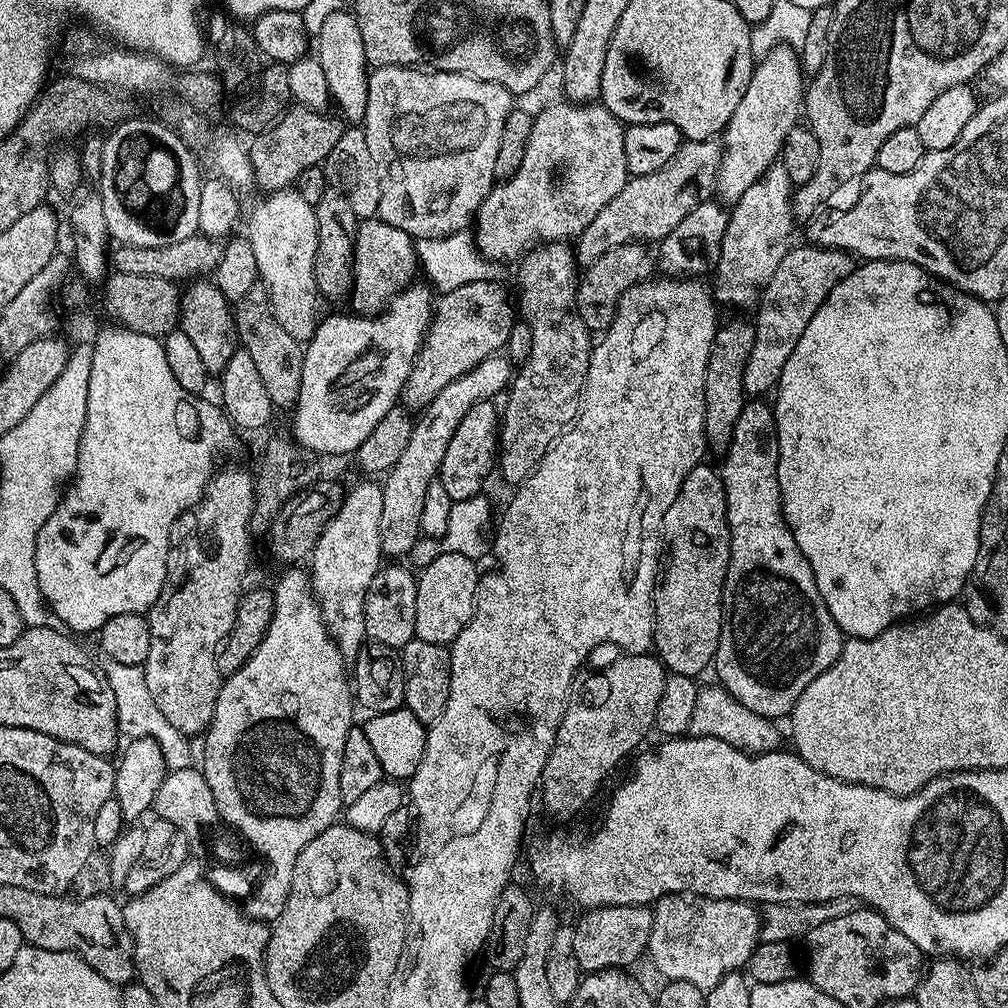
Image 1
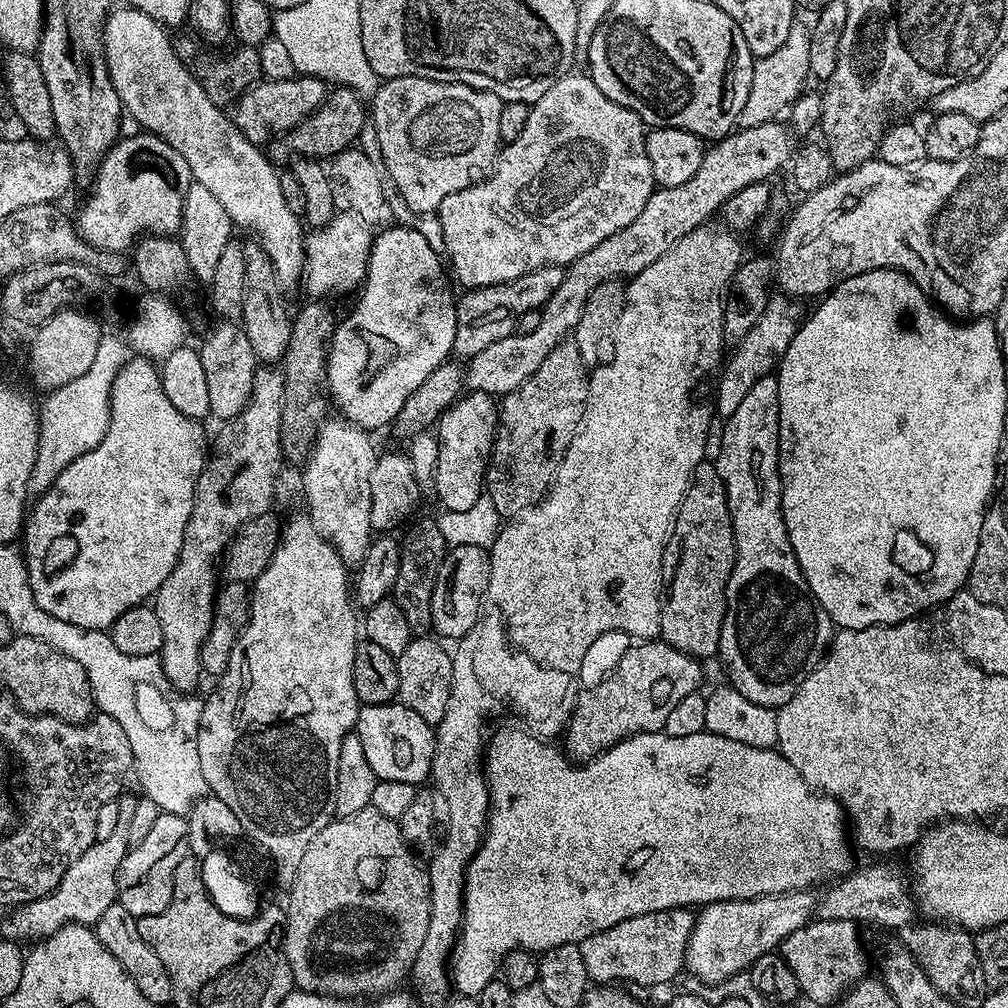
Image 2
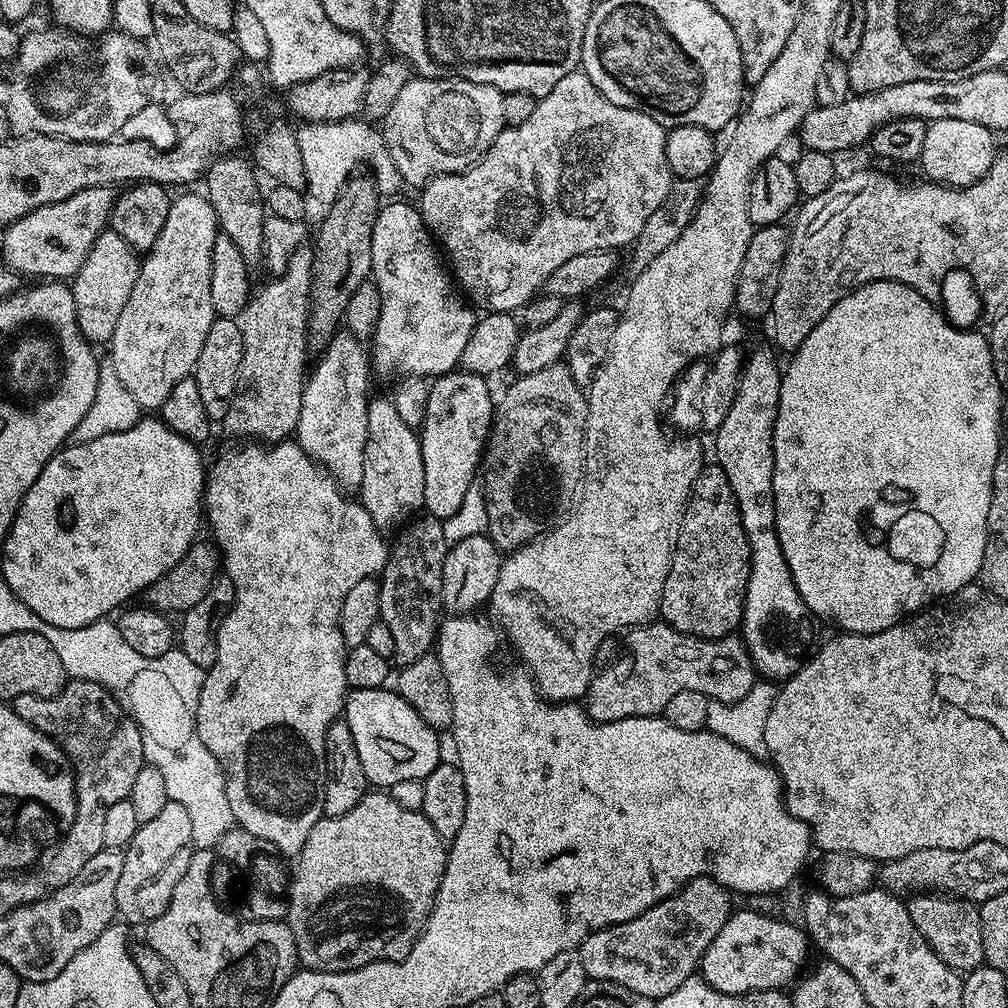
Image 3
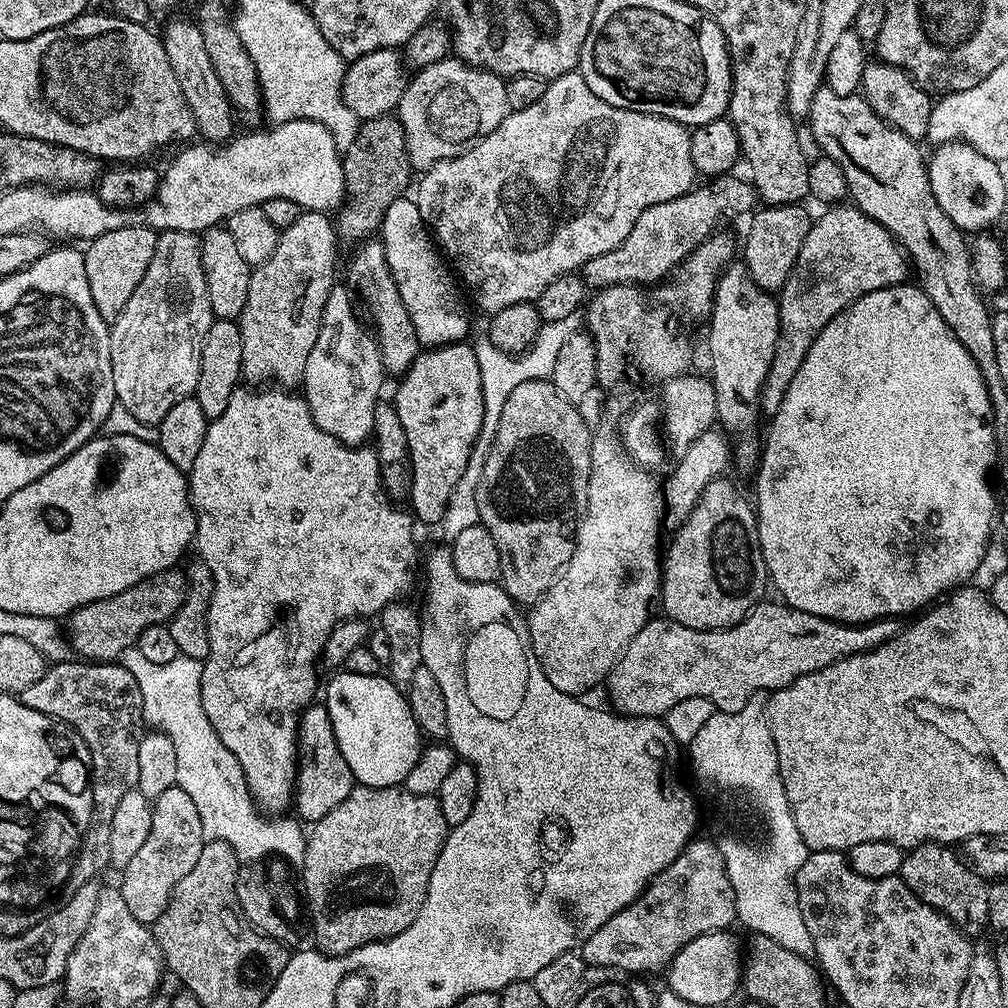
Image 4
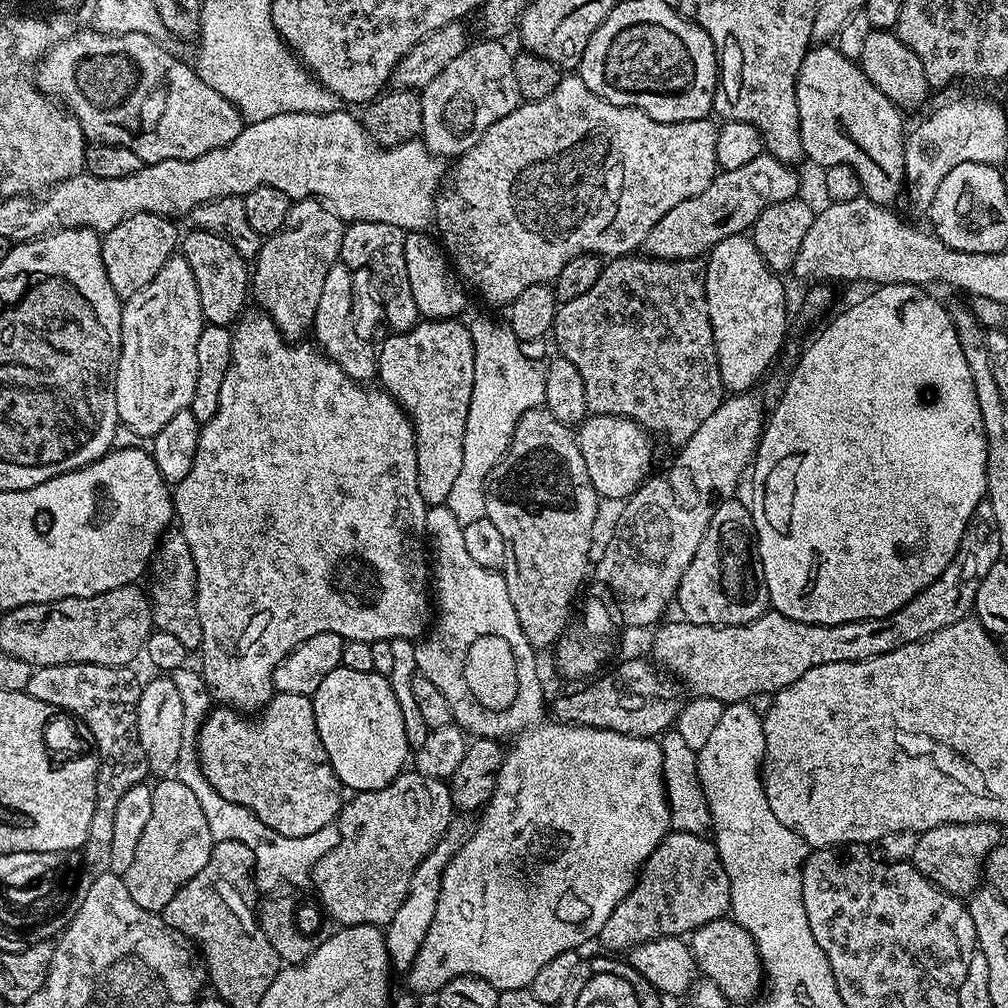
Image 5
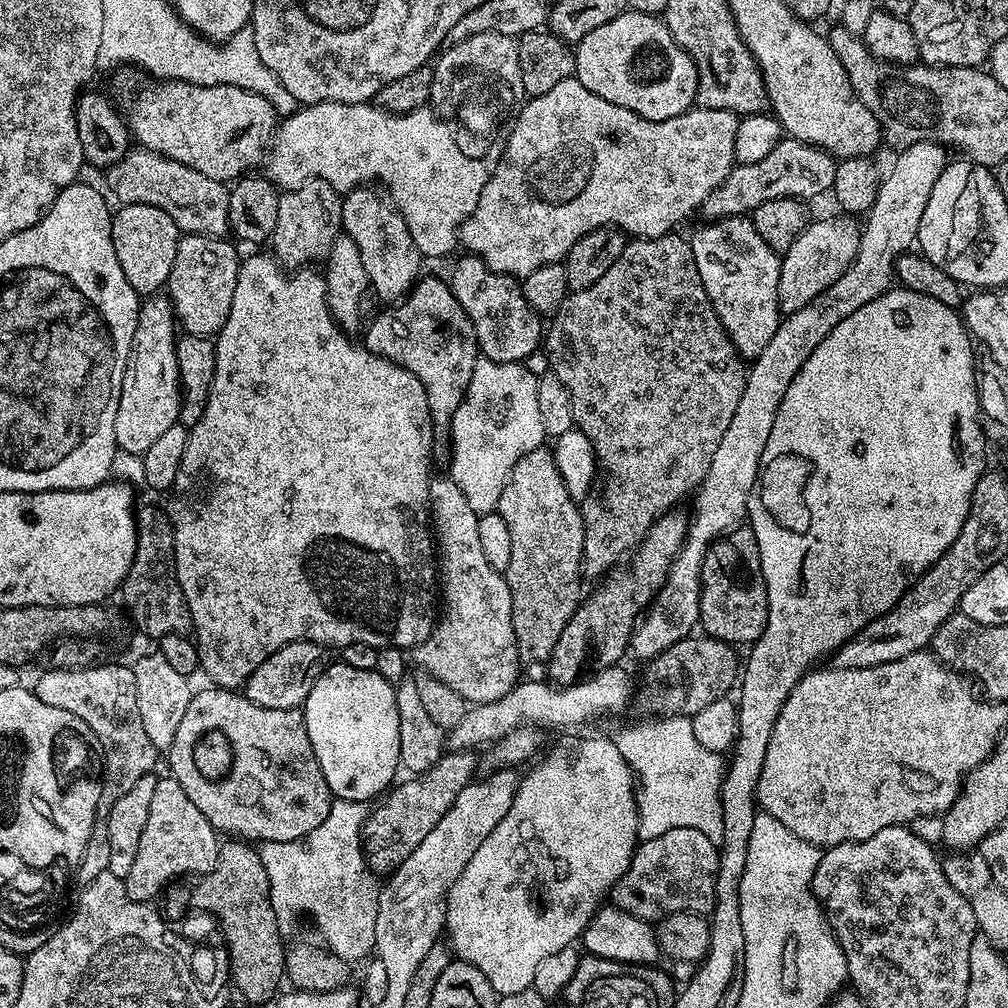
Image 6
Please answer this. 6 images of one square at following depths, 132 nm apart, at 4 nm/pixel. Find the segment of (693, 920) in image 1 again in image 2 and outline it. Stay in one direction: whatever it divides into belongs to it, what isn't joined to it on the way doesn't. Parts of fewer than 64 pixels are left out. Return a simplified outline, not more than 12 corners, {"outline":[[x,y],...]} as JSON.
{"outline":[[811,891],[716,900],[683,967],[708,984],[751,968],[809,923]]}

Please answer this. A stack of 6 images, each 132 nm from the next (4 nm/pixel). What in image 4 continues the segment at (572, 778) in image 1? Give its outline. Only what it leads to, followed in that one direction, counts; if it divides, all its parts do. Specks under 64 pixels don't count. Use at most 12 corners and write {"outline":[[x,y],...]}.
{"outline":[[761,602],[732,628],[649,619],[606,677],[611,707],[737,712],[896,618],[839,624]]}

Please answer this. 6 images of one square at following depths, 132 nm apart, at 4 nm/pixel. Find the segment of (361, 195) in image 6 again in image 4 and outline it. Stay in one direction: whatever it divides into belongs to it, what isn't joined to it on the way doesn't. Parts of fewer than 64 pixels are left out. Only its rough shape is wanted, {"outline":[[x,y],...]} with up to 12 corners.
{"outline":[[363,241],[352,272],[372,315],[385,373],[422,351],[383,243]]}

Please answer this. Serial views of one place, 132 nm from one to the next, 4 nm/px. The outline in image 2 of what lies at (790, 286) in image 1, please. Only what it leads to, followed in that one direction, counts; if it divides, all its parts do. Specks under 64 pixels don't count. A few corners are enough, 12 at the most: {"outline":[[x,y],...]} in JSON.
{"outline":[[769,295],[762,318],[719,369],[717,417],[777,371],[802,323],[799,303]]}

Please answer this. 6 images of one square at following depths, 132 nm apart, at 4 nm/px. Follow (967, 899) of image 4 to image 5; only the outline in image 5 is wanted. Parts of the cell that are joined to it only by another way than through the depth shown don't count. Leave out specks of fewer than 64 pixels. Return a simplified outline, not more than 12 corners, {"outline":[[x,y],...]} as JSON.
{"outline":[[943,824],[919,833],[911,863],[967,898],[1001,843],[1001,825]]}

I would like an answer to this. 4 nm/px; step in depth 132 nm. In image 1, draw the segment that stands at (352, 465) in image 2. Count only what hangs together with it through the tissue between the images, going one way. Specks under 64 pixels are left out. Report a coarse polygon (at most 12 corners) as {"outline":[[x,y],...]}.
{"outline":[[360,478],[312,548],[312,592],[345,661],[366,643],[382,487]]}

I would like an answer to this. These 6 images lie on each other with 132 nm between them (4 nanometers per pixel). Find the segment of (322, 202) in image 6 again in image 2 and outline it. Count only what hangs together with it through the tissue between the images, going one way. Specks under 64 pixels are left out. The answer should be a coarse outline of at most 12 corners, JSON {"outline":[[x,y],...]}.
{"outline":[[283,371],[219,425],[154,607],[177,692],[202,680],[218,565],[269,515]]}

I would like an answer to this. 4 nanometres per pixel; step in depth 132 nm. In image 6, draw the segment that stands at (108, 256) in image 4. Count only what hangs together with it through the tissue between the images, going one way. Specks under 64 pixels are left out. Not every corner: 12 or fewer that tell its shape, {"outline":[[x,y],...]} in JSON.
{"outline":[[158,206],[112,218],[114,254],[142,298],[167,285],[181,235]]}

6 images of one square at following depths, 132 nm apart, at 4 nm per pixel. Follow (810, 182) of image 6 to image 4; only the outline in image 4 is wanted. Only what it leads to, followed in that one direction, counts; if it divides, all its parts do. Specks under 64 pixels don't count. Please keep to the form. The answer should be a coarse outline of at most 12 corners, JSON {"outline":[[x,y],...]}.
{"outline":[[736,174],[642,210],[614,250],[590,258],[599,290],[652,286],[753,211]]}

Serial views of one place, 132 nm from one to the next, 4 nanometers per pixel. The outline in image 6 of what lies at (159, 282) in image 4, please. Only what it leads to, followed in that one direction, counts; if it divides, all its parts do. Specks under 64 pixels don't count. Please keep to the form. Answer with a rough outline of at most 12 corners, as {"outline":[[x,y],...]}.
{"outline":[[172,302],[140,305],[114,438],[143,456],[180,418]]}

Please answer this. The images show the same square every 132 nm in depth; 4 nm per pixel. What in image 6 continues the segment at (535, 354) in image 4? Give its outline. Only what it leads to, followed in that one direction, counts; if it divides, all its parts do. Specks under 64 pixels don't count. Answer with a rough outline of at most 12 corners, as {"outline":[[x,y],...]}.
{"outline":[[474,362],[452,415],[450,478],[470,510],[546,437],[538,376]]}

